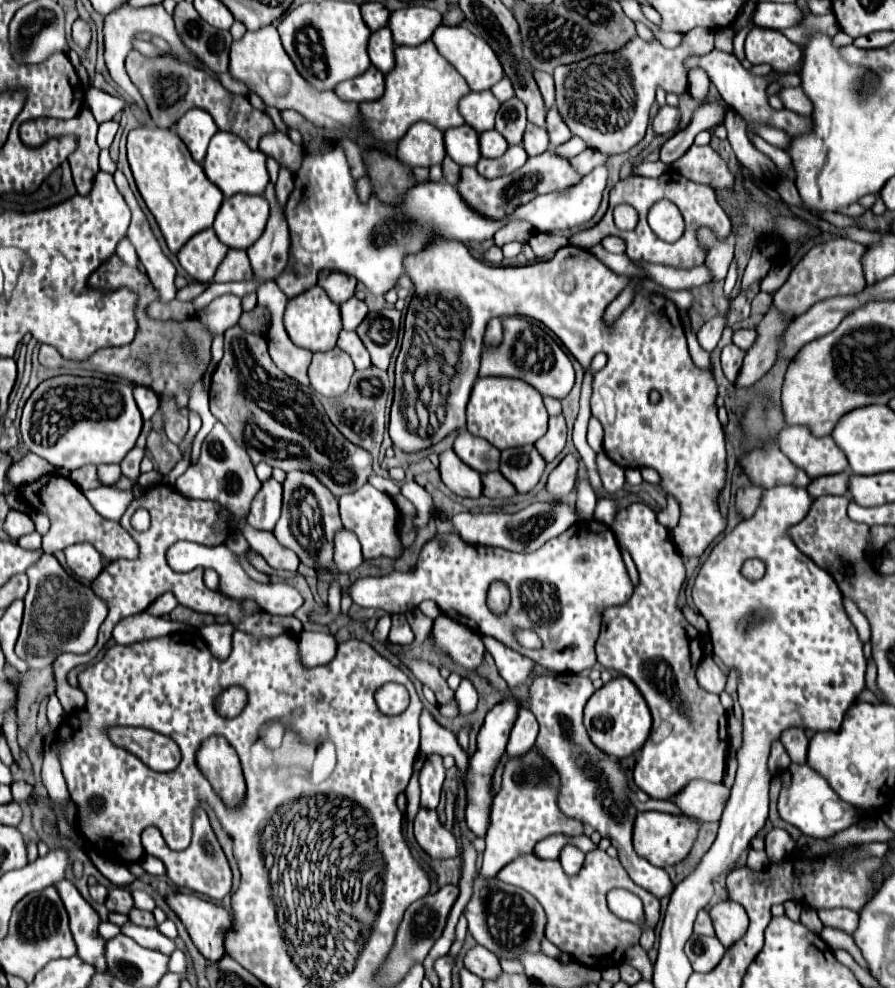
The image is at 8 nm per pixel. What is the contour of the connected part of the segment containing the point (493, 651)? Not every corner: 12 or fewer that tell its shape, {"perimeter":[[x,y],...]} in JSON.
{"perimeter":[[482,635],[508,687],[526,681],[532,659]]}

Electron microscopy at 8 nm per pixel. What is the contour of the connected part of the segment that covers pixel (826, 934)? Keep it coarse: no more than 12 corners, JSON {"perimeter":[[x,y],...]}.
{"perimeter":[[824,927],[820,935],[832,949],[846,949],[866,969],[860,949],[848,933]]}

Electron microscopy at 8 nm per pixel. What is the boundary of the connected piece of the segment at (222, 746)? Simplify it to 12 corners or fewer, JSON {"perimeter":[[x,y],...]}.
{"perimeter":[[224,737],[204,739],[196,763],[226,807],[244,801],[240,761]]}

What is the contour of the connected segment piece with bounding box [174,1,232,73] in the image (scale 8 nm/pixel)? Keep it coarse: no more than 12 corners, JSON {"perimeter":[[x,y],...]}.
{"perimeter":[[190,1],[174,9],[182,43],[212,71],[228,71],[232,37]]}

